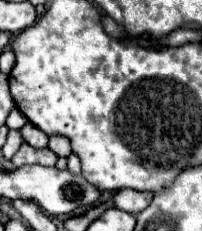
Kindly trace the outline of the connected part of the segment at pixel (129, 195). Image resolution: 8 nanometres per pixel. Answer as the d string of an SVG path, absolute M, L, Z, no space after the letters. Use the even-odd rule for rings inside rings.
M120 190L114 194L114 206L118 210L130 212L130 214L138 214L144 208L148 208L148 204L152 202L152 192L136 192L136 190Z

